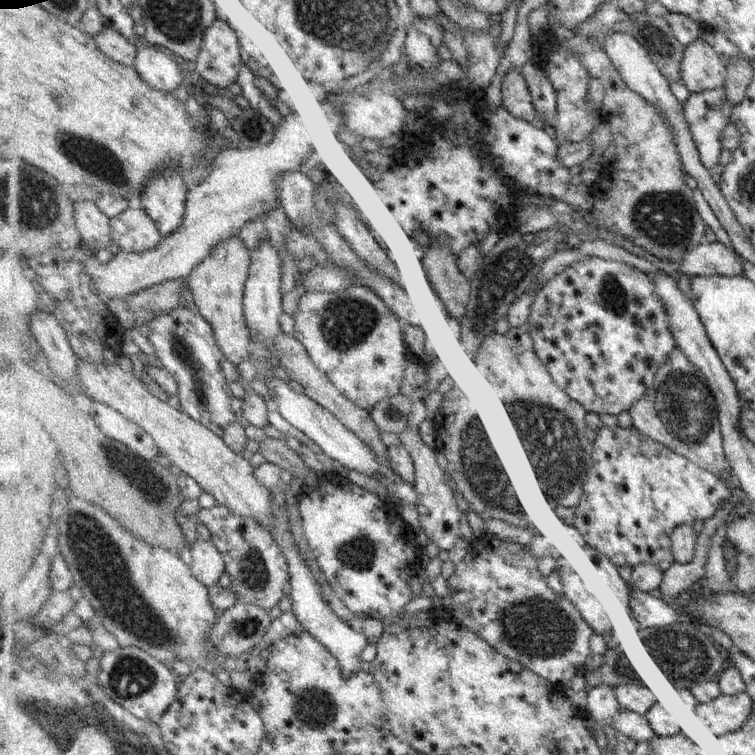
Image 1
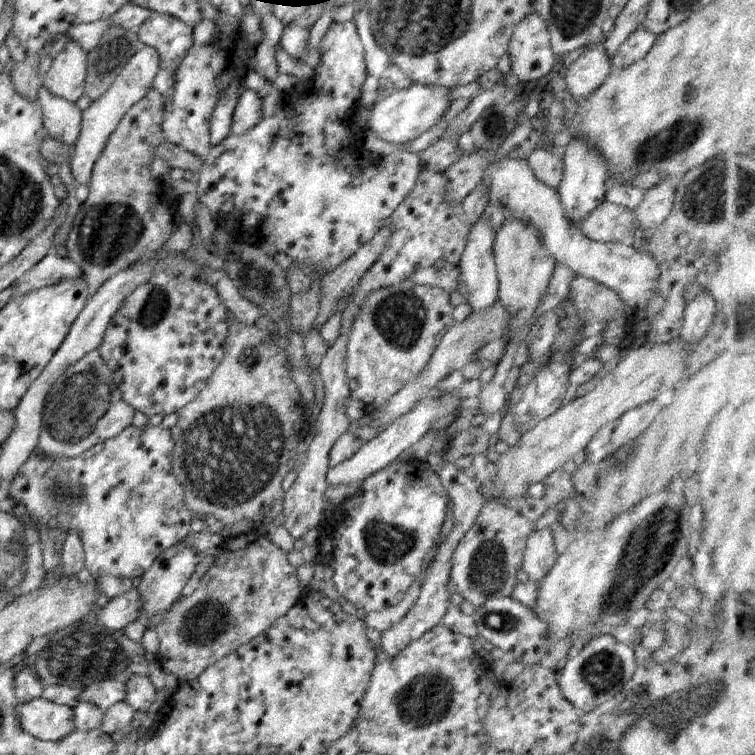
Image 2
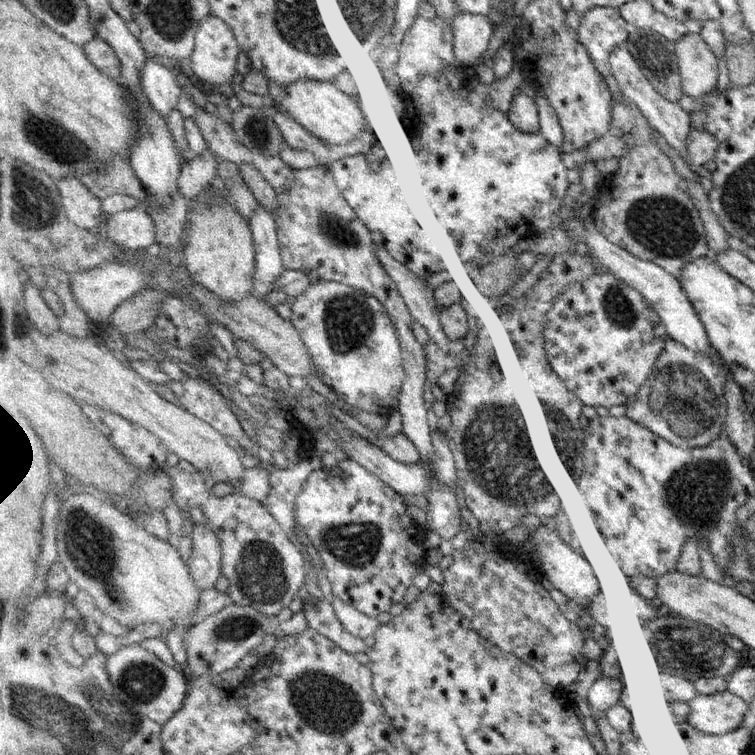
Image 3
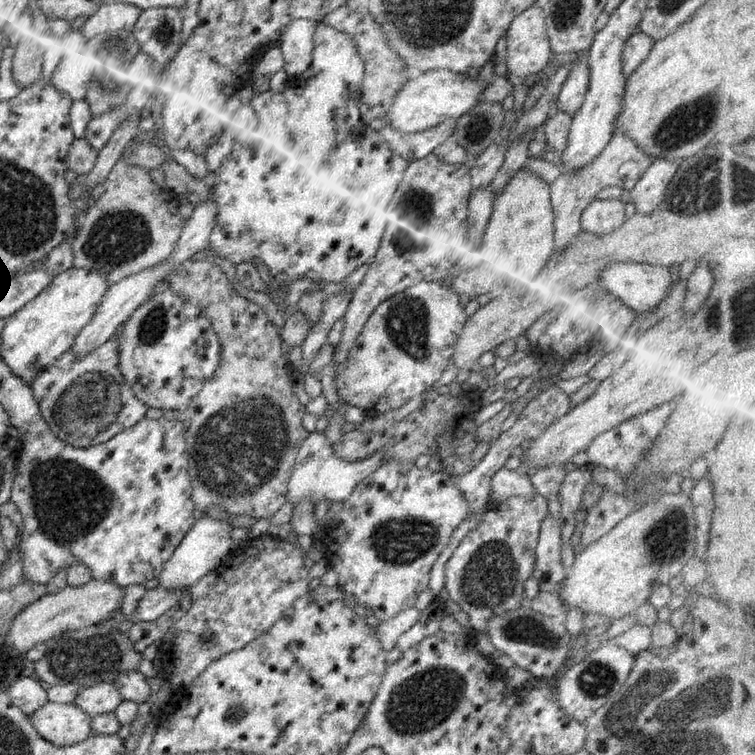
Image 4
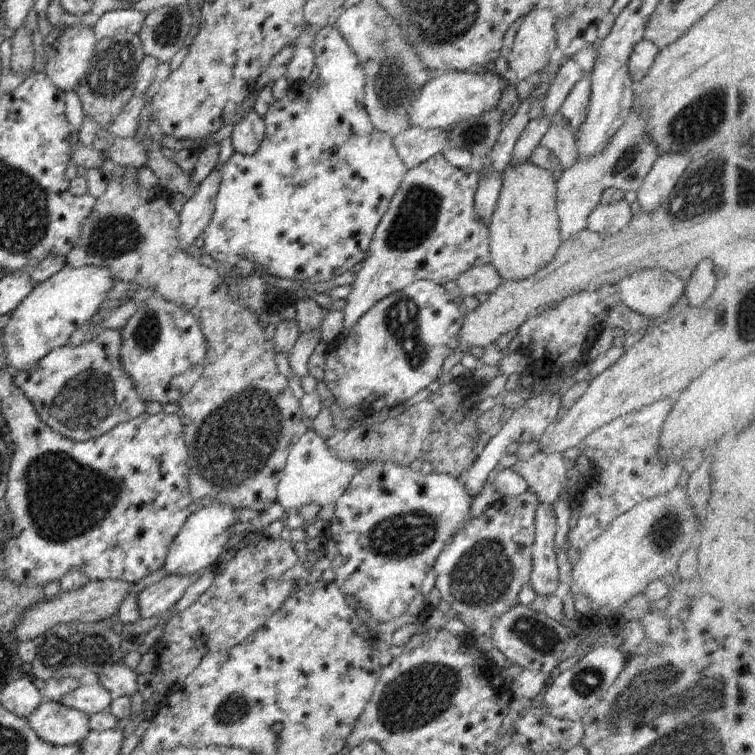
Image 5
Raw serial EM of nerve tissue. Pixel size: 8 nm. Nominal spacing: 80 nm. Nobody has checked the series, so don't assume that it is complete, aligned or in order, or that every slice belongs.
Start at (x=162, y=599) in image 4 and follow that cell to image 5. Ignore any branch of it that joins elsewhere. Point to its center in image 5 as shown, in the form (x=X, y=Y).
(x=161, y=598)

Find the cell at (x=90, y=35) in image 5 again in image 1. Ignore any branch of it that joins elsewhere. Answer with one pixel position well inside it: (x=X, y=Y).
(x=702, y=70)

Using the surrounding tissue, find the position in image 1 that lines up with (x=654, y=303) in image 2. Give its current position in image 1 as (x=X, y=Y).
(x=89, y=310)

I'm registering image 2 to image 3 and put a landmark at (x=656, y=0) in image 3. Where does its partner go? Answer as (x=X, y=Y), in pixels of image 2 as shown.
(x=109, y=5)

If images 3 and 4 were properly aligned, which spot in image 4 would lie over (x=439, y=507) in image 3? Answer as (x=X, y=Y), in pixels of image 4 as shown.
(x=310, y=506)

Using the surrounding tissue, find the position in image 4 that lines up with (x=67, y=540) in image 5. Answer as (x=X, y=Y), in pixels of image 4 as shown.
(x=72, y=543)

